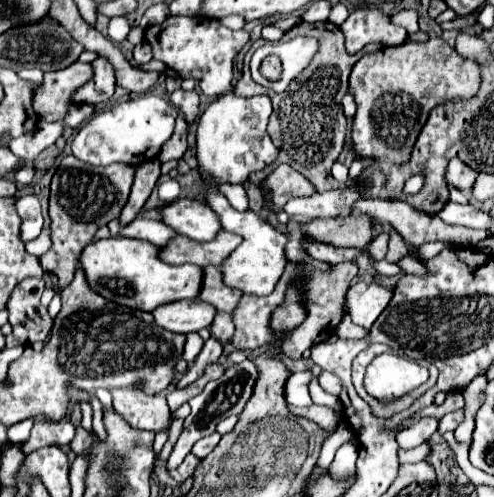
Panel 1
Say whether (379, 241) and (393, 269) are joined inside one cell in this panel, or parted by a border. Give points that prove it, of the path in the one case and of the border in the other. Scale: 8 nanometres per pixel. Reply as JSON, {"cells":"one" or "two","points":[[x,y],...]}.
{"cells":"two","points":[[369,255],[371,255],[376,261],[385,260]]}

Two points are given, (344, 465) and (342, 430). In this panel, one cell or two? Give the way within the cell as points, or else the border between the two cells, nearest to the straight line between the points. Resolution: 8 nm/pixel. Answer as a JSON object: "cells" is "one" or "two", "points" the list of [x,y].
{"cells":"two","points":[[328,472],[329,467],[333,462],[335,453],[337,452],[337,449],[341,447],[341,445],[344,445],[348,442],[353,442],[357,445]]}

